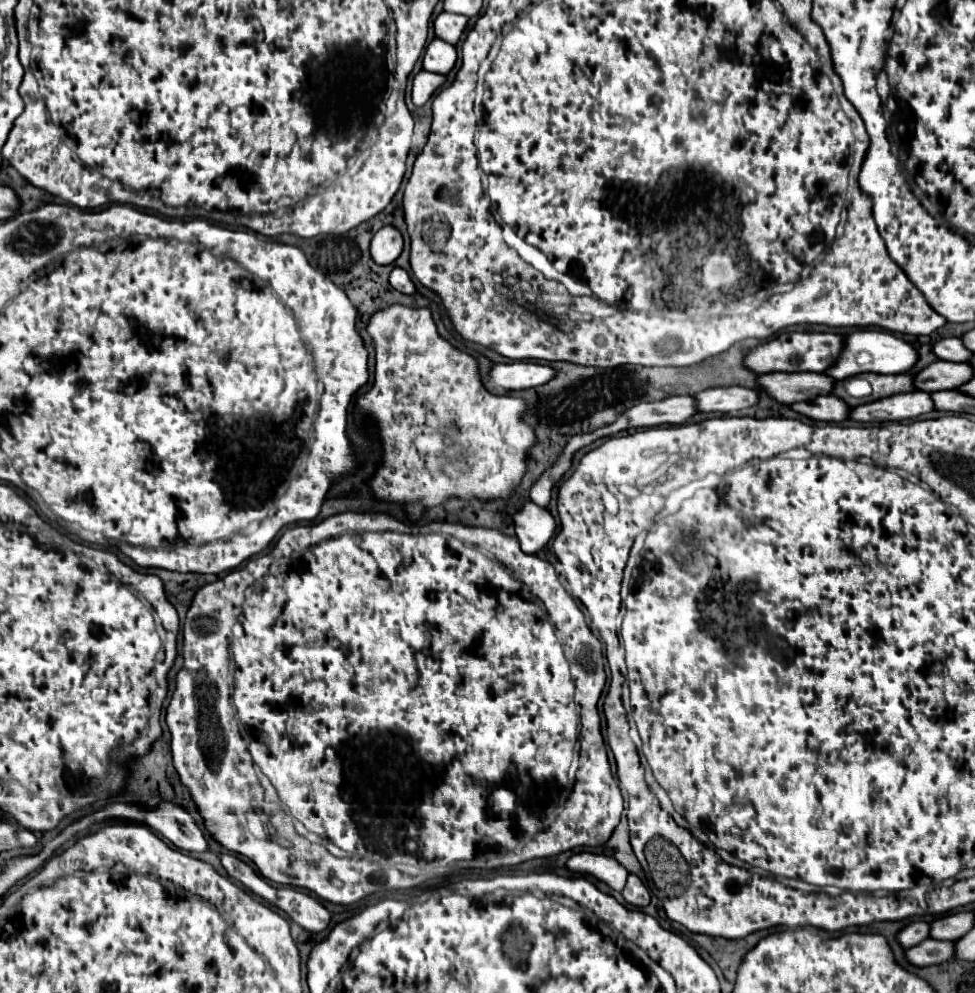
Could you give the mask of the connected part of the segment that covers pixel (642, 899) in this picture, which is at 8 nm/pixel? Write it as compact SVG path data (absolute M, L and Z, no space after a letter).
M637 875L627 877L627 885L621 893L623 893L623 899L633 907L649 905L649 891L645 889L645 885L641 883L641 879Z

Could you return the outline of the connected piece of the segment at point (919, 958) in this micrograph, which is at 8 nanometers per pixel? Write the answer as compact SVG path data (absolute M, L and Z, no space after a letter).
M925 939L921 941L921 945L909 947L905 951L905 959L917 967L929 967L929 965L951 961L951 949L953 949L951 941Z

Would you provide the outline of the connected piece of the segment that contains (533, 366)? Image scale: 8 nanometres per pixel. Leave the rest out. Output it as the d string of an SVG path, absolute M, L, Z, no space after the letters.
M513 361L493 365L489 371L489 381L503 391L523 391L547 383L553 375L555 371L549 365L533 361Z

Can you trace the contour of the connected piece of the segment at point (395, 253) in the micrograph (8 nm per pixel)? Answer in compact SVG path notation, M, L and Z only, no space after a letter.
M387 225L375 233L371 239L371 259L377 265L391 265L403 251L403 237L401 233Z

